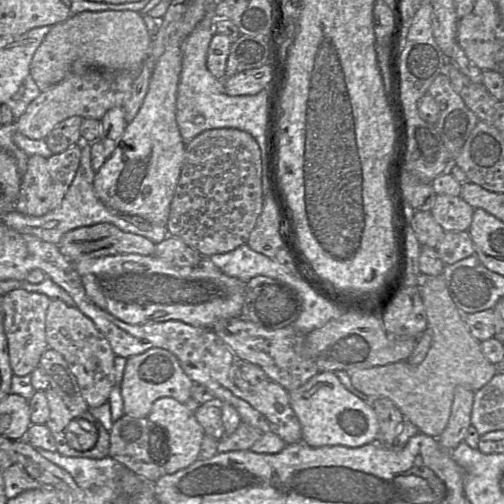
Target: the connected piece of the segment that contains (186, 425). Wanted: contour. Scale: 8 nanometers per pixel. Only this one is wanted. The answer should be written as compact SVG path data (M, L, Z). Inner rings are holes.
M170 397L159 398L152 404L147 418L151 423L152 432L154 431L156 446L158 444L165 457L165 461L162 463L162 470L165 474L174 474L199 459L205 433L195 418L194 412L189 410L185 404Z

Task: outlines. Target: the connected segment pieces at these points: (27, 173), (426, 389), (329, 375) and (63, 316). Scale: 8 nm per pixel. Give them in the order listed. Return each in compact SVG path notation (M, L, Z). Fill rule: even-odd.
M80 143L50 157L29 156L26 169L21 176L19 194L14 203L14 210L24 215L38 217L57 208L76 175L80 158Z
M442 274L437 276L423 276L419 285L422 301L426 311L428 331L432 335L432 345L418 365L412 365L408 361L398 361L383 366L346 371L354 388L369 396L369 398L388 398L402 412L405 420L409 420L419 432L437 438L444 431L451 413L454 390L458 385L463 385L476 392L486 385L497 373L497 366L491 363L483 354L480 342L469 332L464 322L461 311L452 300L446 281Z
M321 371L288 394L291 408L301 425L301 441L308 446L355 448L376 442L379 424L373 407L348 391L334 372Z
M51 299L46 312L45 334L48 347L66 360L89 408L96 408L107 402L115 383L116 355L93 321L76 306L68 306L60 299Z

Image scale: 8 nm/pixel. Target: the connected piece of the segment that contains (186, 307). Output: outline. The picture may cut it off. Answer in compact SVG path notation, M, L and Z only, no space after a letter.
M120 254L75 261L87 296L115 318L132 325L178 320L211 328L220 319L241 317L245 285L212 264L208 257L196 267L176 267L153 255Z

